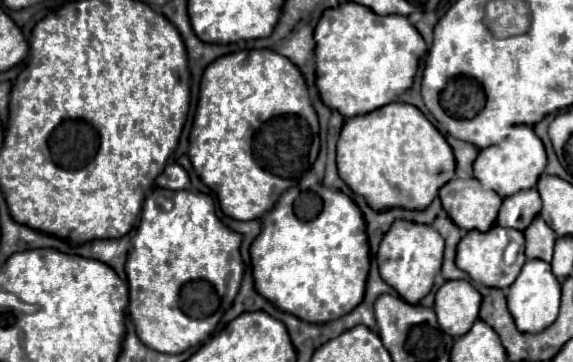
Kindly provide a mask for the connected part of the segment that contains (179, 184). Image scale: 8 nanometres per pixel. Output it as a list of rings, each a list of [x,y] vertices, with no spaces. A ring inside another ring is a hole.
[[[169,164],[157,176],[157,184],[161,188],[169,188],[169,190],[187,190],[187,188],[191,188],[189,176],[187,176],[187,172],[179,164]]]

